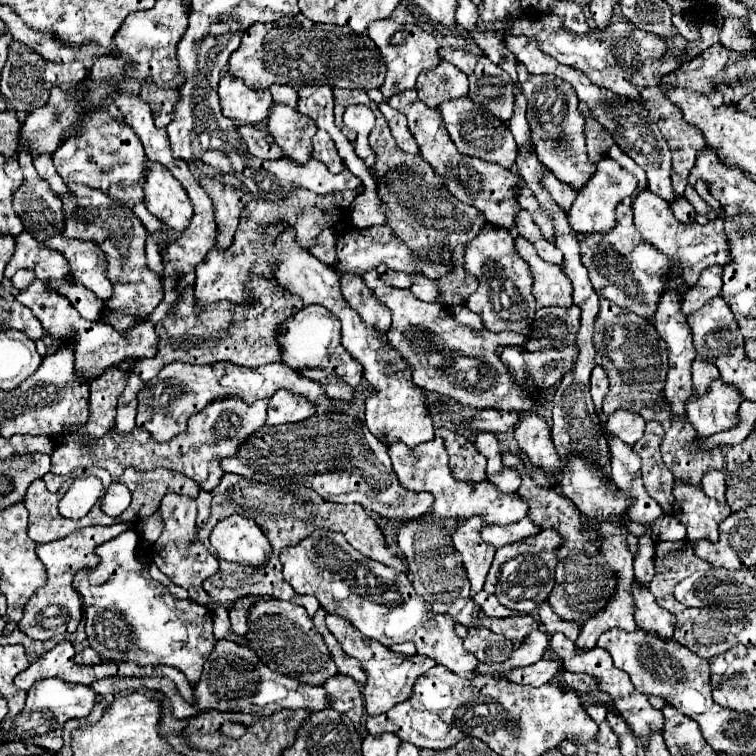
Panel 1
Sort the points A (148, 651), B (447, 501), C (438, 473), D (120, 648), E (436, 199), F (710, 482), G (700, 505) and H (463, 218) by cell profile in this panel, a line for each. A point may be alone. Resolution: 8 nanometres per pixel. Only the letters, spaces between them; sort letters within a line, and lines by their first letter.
A D
B C
E H
F
G

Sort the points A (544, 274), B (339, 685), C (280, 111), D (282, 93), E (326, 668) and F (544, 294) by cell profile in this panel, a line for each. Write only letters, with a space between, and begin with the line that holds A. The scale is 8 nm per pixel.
A F
B
C
D
E

